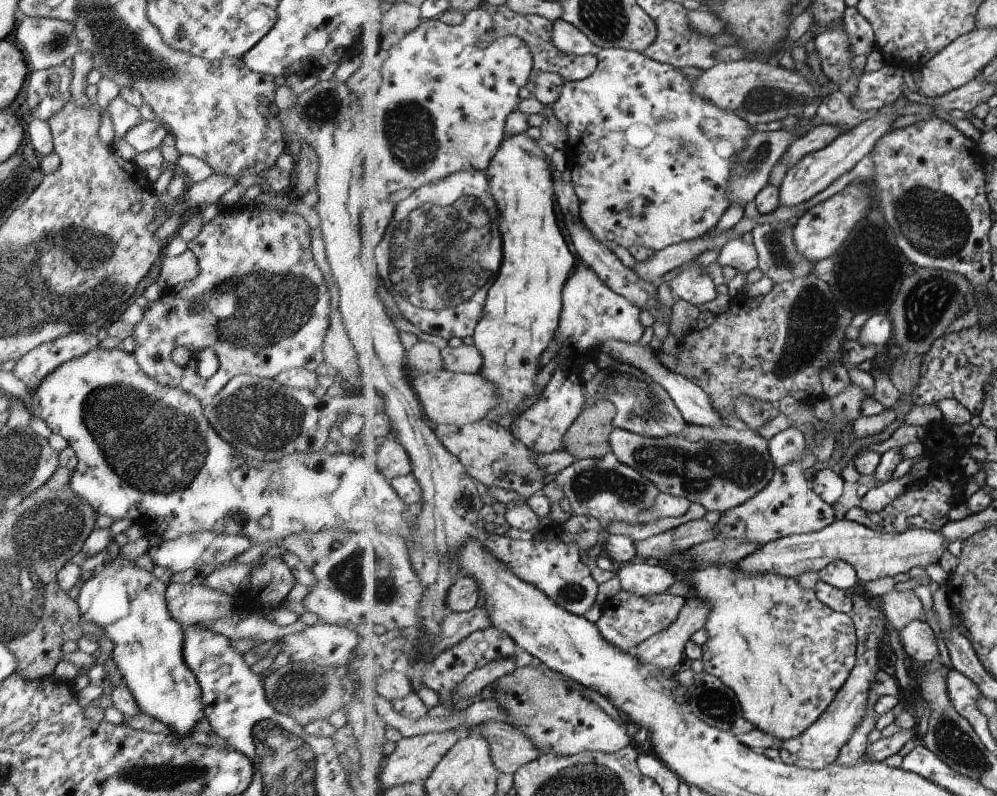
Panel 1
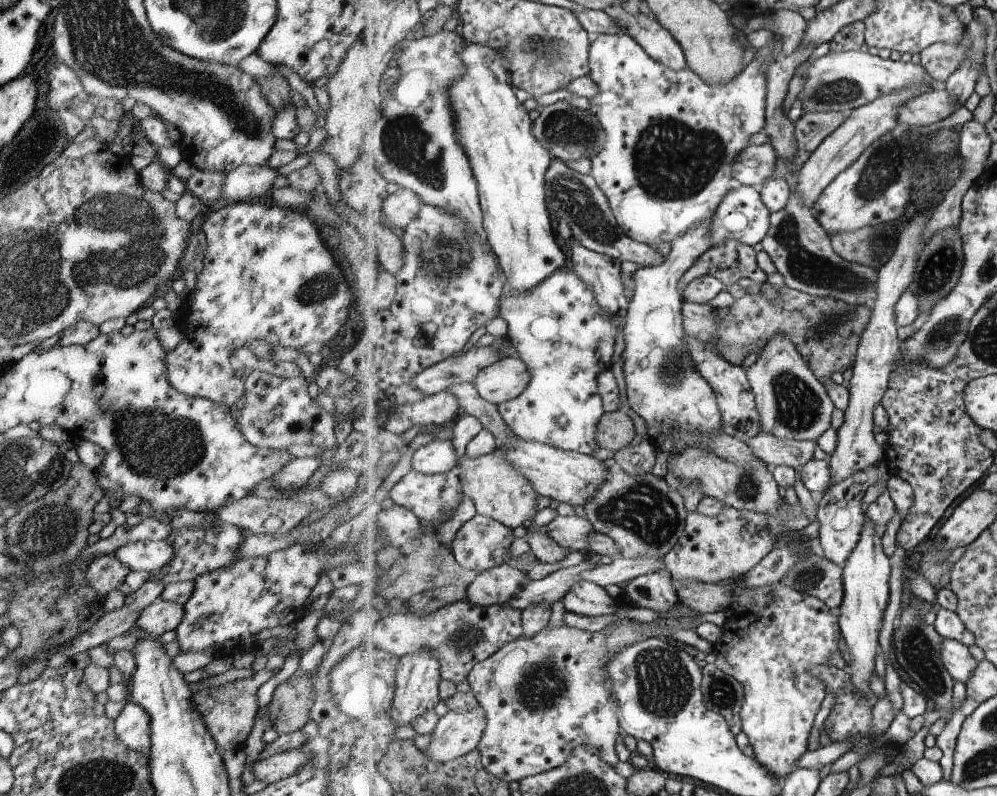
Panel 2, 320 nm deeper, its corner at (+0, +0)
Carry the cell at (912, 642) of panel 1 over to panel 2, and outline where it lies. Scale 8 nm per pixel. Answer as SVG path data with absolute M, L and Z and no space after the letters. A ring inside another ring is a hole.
M945 639L942 644L942 659L956 681L967 684L977 670L979 661L971 654L966 644L955 639Z

